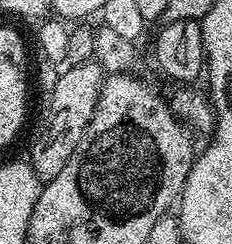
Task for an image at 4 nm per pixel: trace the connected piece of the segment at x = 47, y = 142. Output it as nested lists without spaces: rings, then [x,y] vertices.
[[[94,61],[69,66],[64,71],[66,72],[57,79],[40,111],[36,127],[38,133],[30,147],[28,162],[39,181],[49,181],[56,177],[56,173],[60,173],[60,169],[64,169],[64,165],[68,165],[68,158],[72,157],[80,138],[87,131],[87,125],[91,123],[104,82],[103,69]]]

